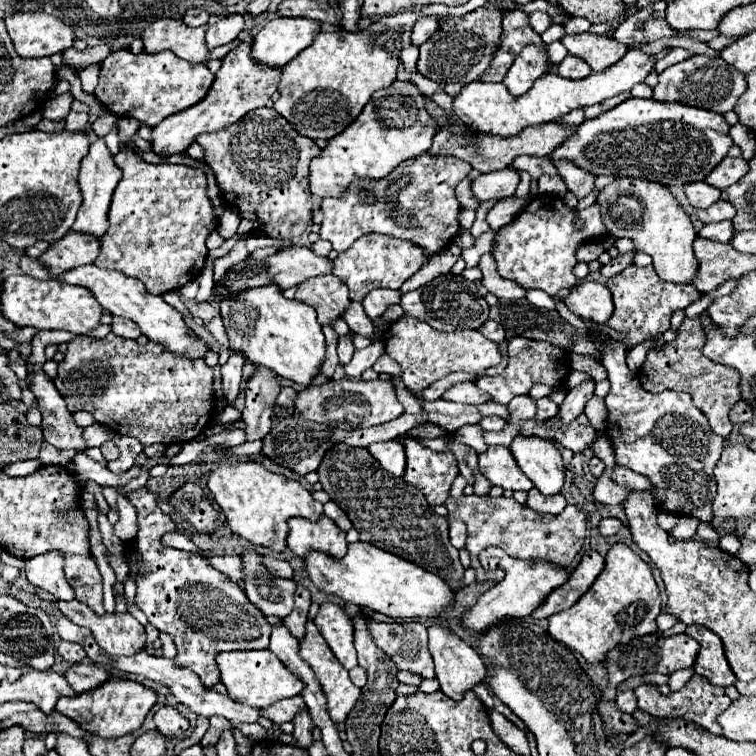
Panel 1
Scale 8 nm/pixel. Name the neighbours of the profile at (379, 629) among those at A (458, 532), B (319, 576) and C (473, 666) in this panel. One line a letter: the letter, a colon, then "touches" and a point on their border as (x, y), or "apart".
A: apart
B: touches (407, 619)
C: touches (430, 652)

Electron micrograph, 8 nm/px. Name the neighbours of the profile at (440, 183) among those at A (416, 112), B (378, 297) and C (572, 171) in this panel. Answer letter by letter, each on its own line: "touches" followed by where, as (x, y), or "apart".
A: touches (373, 179)
B: apart
C: apart

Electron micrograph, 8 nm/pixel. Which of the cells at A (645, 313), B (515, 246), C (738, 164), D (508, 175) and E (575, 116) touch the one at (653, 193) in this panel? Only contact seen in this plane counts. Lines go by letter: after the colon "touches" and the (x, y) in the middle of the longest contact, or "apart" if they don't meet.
A: touches (668, 280)
B: touches (601, 218)
C: apart
D: apart
E: apart

